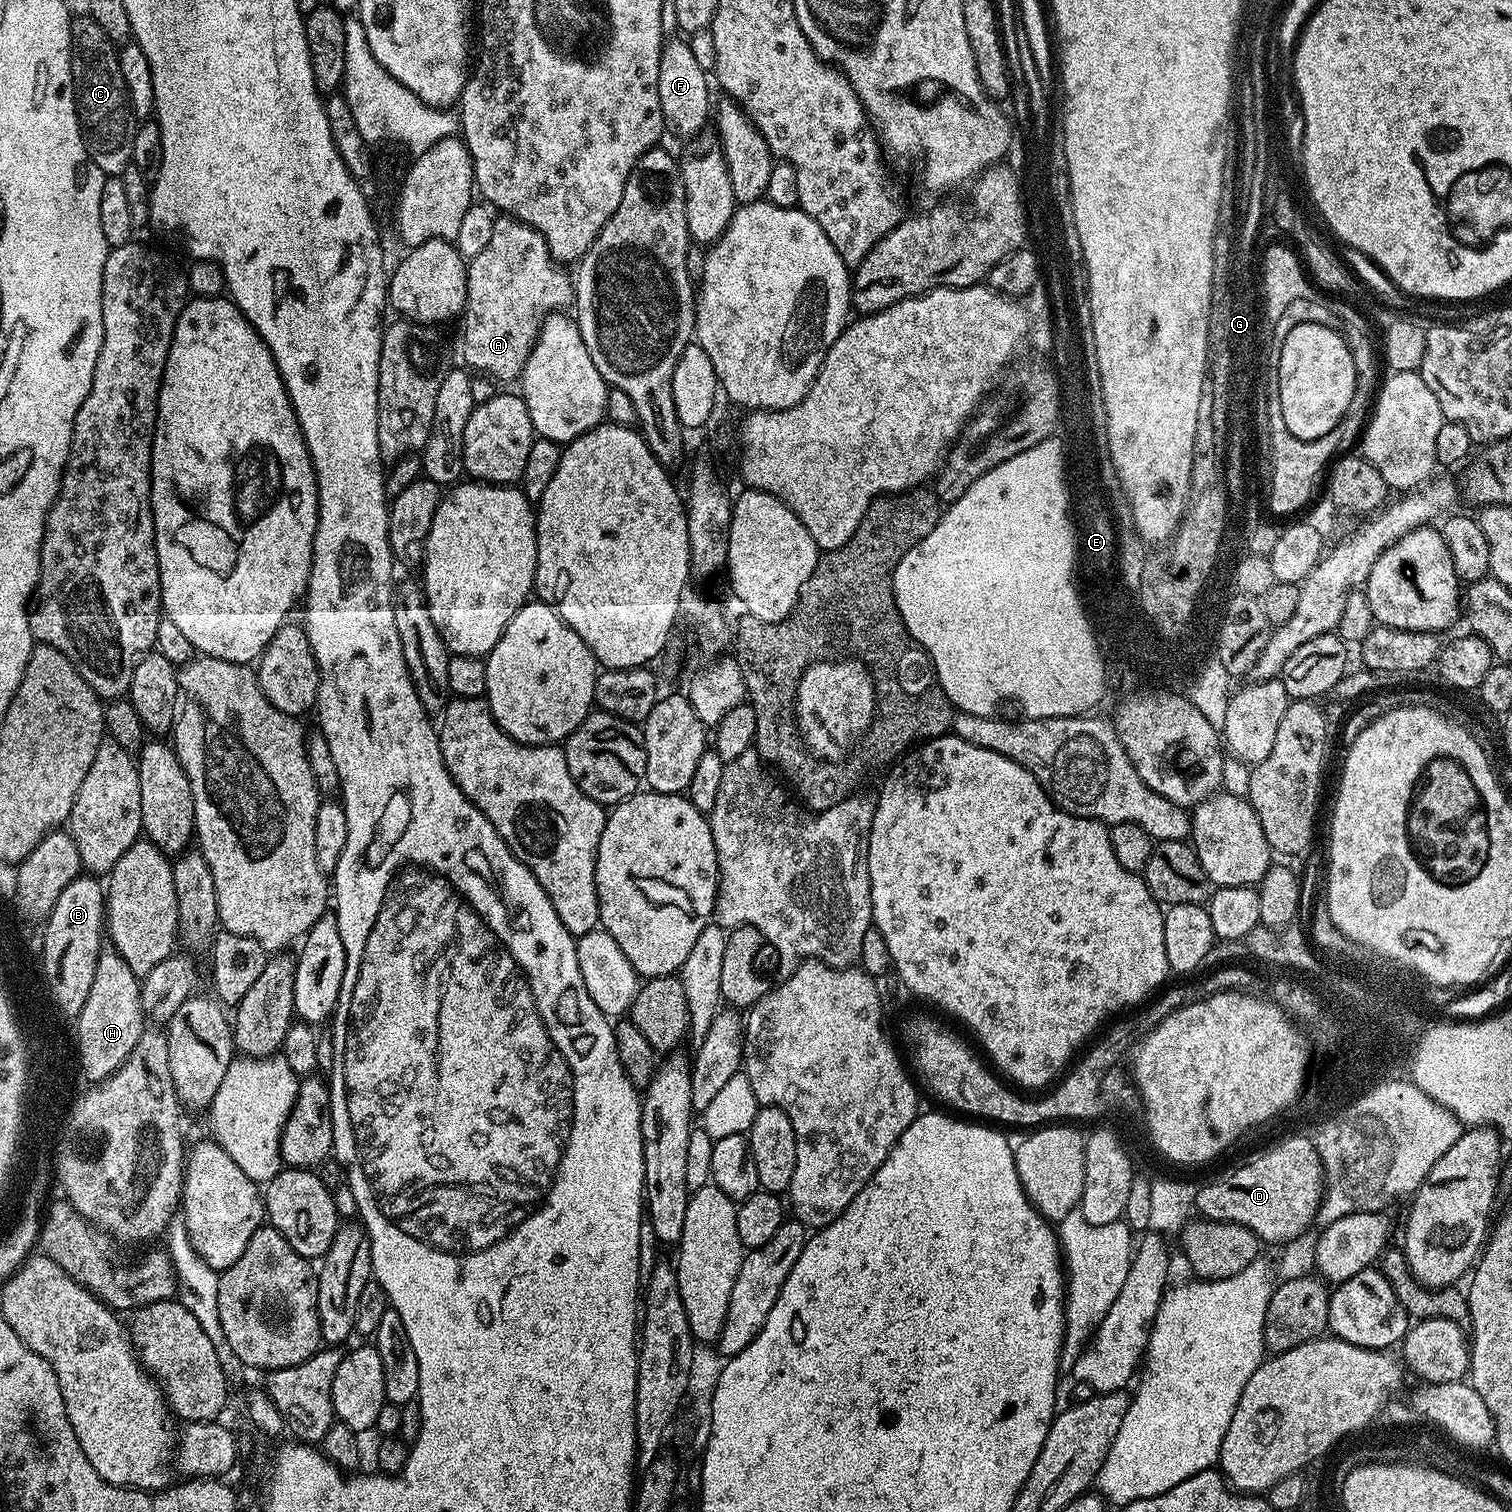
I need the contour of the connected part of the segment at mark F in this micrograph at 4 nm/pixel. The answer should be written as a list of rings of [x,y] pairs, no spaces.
[[[684,38],[669,39],[664,47],[660,50],[660,69],[658,70],[658,102],[662,102],[662,114],[664,122],[669,133],[677,132],[680,136],[688,136],[687,138],[696,138],[701,135],[700,132],[704,128],[704,123],[710,120],[710,104],[708,108],[708,80],[710,84],[709,73],[702,70],[702,66],[698,66],[697,60],[694,58],[694,50],[691,43]]]

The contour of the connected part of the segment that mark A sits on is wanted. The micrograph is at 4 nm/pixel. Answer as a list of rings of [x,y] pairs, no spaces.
[[[503,214],[497,215],[494,222],[494,230],[490,233],[490,243],[482,250],[482,254],[478,254],[473,260],[467,261],[468,265],[468,297],[464,303],[464,310],[462,313],[462,321],[464,320],[464,360],[463,363],[469,369],[474,369],[477,373],[483,374],[486,377],[491,377],[496,382],[501,380],[515,381],[520,373],[524,370],[524,363],[527,362],[528,356],[532,353],[532,348],[536,345],[536,336],[540,333],[540,328],[544,324],[544,319],[547,316],[559,313],[561,310],[573,303],[574,300],[574,280],[571,275],[568,276],[563,267],[553,260],[550,250],[546,246],[546,242],[542,238],[542,234],[538,234],[536,230],[530,226],[526,226],[521,220],[514,219],[513,216],[506,216]]]

